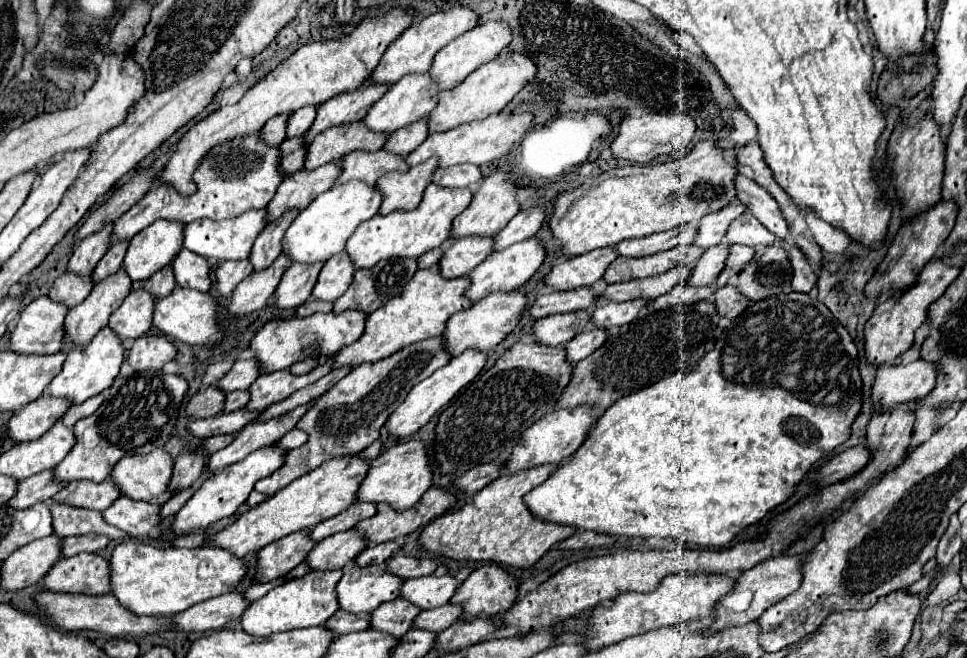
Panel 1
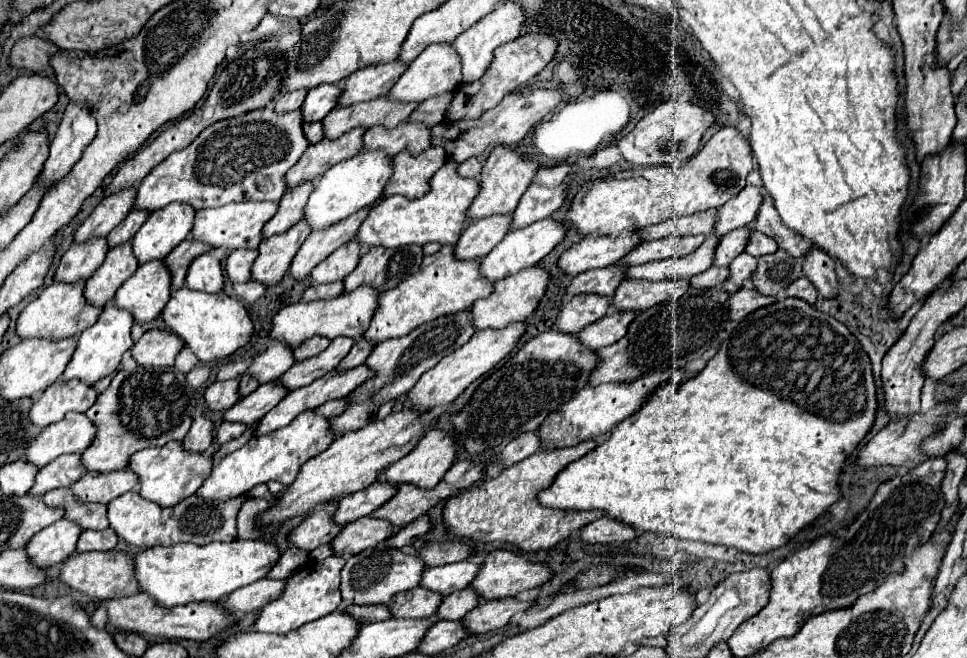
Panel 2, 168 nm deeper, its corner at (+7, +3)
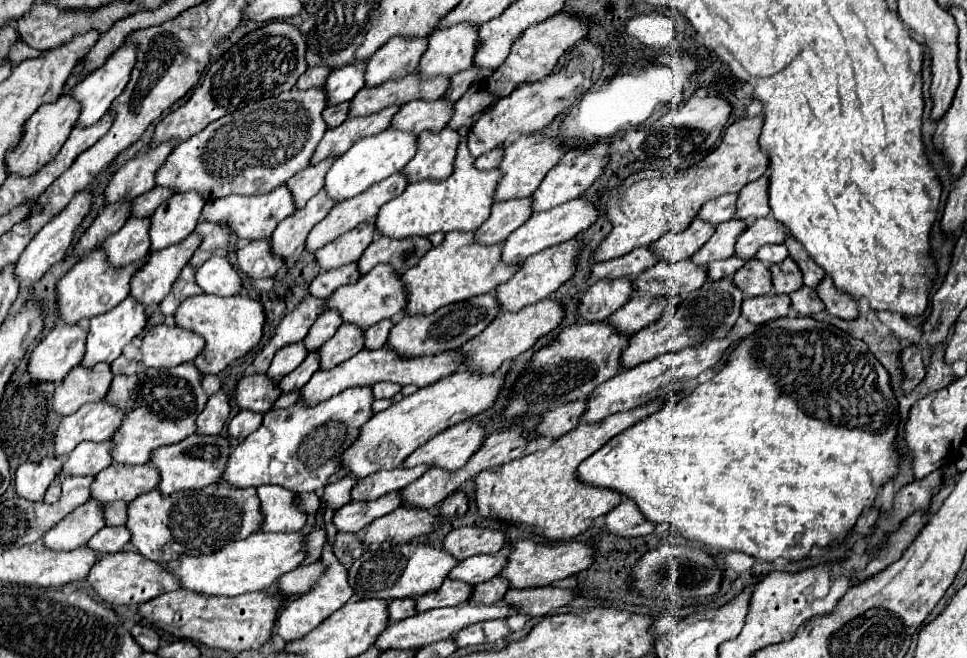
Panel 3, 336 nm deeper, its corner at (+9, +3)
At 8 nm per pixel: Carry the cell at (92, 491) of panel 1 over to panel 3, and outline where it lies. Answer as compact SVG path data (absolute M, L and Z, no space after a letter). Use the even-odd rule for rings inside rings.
M110 464L94 476L90 484L90 496L102 504L124 500L130 502L142 492L150 492L158 484L158 470L152 464L144 466L118 466Z

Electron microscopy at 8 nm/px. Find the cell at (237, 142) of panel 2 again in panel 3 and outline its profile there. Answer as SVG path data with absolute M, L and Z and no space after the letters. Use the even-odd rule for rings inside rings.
M294 88L208 124L198 136L170 152L166 162L156 170L156 186L170 188L176 194L194 190L206 202L230 194L254 196L276 190L310 164L316 144L328 130L320 116L326 108L322 100L326 100L322 88Z

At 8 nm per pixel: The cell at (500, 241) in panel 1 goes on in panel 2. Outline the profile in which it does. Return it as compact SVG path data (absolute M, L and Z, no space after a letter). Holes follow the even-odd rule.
M562 182L558 186L542 186L542 184L530 184L530 188L524 192L518 208L514 210L512 228L524 228L536 220L552 216L566 200L568 186Z

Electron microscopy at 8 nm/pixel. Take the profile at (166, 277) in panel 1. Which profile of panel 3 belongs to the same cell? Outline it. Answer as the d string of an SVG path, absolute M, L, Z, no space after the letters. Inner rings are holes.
M200 222L194 232L200 236L202 242L188 262L192 268L202 266L214 254L226 256L230 250L234 250L234 244L238 242L236 236L230 236L230 232L226 232L226 228L218 228L218 224Z

